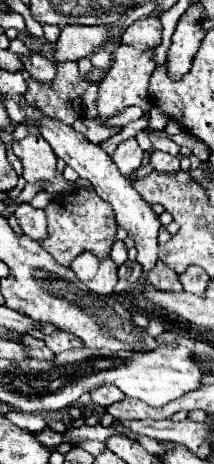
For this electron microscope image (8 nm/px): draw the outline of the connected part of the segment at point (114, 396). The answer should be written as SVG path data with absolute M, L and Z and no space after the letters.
M101 384L99 388L91 390L91 400L103 408L107 408L113 402L119 402L121 398L123 398L123 394L113 384Z

